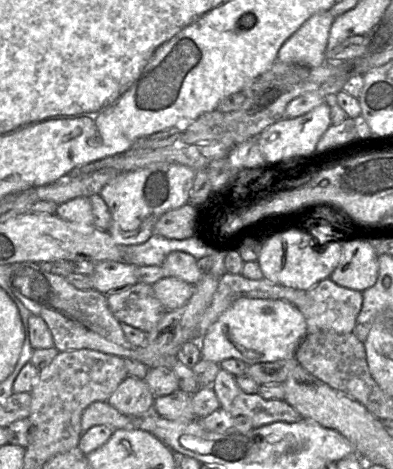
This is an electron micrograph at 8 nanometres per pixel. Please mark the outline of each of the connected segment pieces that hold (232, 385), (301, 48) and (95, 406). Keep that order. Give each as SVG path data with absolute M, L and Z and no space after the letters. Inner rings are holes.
M220 368L211 388L219 399L220 407L229 413L233 418L246 416L258 428L274 422L296 423L302 420L301 415L284 400L266 400L258 394L246 394L237 385L236 376Z
M330 11L312 15L283 43L277 61L312 68L326 63L328 35L334 19Z
M107 401L93 402L84 410L81 418L82 433L95 425L109 426L115 430L135 429L134 419L119 413Z

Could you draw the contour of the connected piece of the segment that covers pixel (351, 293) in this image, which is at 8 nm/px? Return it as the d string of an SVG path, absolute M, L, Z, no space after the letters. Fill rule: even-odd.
M330 278L306 292L308 307L298 309L305 316L307 334L317 331L352 333L362 308L362 292L341 287Z

